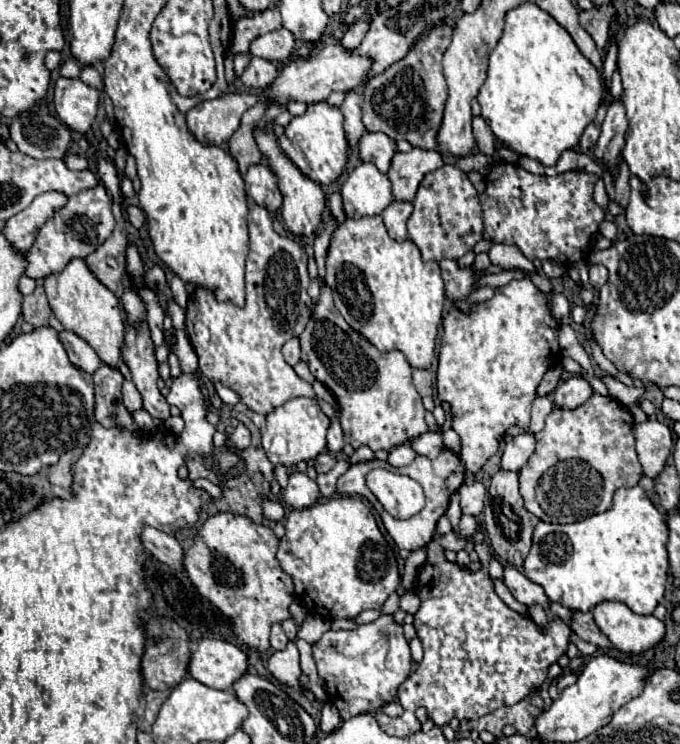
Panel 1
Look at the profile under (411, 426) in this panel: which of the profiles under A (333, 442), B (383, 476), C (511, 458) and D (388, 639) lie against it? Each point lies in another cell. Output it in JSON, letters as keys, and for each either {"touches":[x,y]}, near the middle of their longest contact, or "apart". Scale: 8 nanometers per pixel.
{"A":{"touches":[342,431]},"B":"apart","C":"apart","D":"apart"}

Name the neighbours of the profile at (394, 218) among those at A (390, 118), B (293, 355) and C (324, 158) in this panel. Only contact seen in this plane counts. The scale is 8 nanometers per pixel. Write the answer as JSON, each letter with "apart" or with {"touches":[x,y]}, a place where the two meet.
{"A":"apart","B":"apart","C":"apart"}

